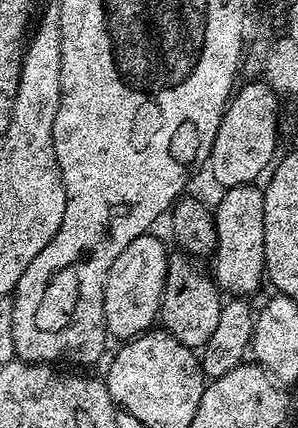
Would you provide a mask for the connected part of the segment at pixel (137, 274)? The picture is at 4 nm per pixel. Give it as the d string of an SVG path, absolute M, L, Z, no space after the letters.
M154 234L138 236L117 254L117 262L107 275L103 291L103 309L108 333L119 342L126 342L132 336L139 336L159 320L159 307L163 287L167 281L167 257L169 249Z

